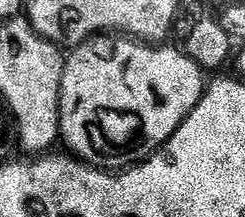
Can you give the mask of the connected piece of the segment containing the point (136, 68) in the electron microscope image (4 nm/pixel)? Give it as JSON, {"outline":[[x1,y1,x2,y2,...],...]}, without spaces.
{"outline":[[103,33,94,35,79,43,66,55,66,68,64,69,64,81,60,89,60,125,62,133,61,142,67,143,69,154,79,158,83,163,89,163,91,167,101,167,103,169,125,169,133,167,136,163,141,163,150,158,154,152,159,151,165,143,180,129,180,125,196,109,204,90,204,72,201,67,192,61,192,57,186,55,185,50,170,45,151,45,145,41,139,41,133,37,123,37,118,33]]}

